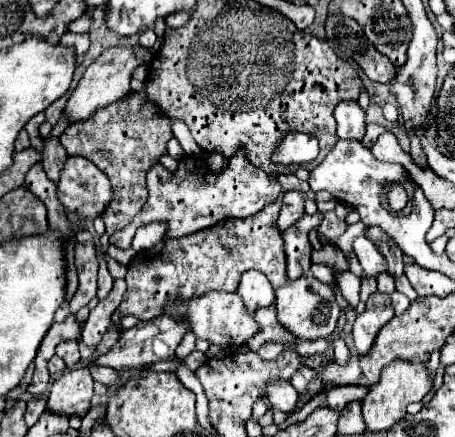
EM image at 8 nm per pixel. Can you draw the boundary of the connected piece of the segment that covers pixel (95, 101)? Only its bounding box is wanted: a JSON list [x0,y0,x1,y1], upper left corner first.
[63,47,141,125]

